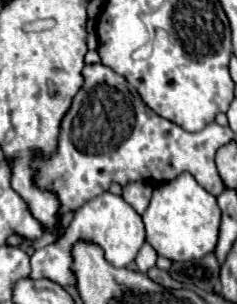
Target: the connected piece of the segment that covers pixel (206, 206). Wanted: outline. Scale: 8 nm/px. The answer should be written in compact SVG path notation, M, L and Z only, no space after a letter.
M182 173L168 183L158 183L142 219L146 225L146 241L162 257L172 261L190 261L200 259L216 249L220 207L216 197L200 187L190 173Z

